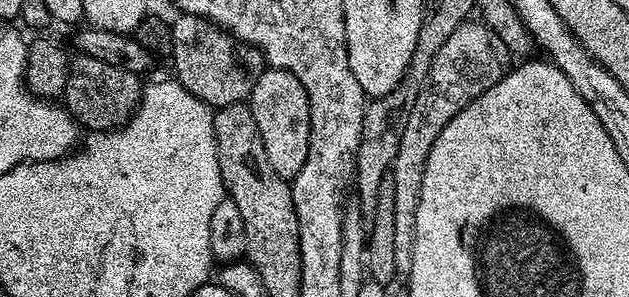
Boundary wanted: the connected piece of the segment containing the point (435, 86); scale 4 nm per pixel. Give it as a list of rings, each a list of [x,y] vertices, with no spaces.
[[[468,21],[458,27],[445,45],[441,45],[441,50],[433,57],[433,69],[431,77],[427,80],[427,86],[417,97],[417,105],[413,105],[413,113],[409,113],[409,121],[405,125],[405,133],[401,133],[401,145],[397,145],[397,157],[391,162],[389,168],[389,177],[393,180],[394,189],[394,207],[393,207],[393,241],[396,245],[397,272],[400,276],[410,276],[411,266],[413,265],[413,241],[415,240],[415,230],[417,229],[417,205],[421,201],[421,181],[425,178],[425,163],[429,161],[429,149],[433,141],[457,117],[457,113],[464,111],[472,101],[481,97],[501,77],[505,77],[509,68],[512,66],[513,56],[507,50],[505,41],[497,37],[493,28],[487,26],[482,21]]]

